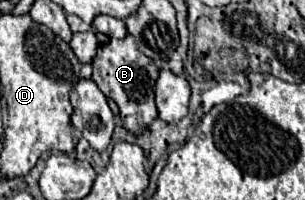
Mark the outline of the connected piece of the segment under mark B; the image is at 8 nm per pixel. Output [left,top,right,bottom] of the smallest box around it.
[92,36,158,136]

